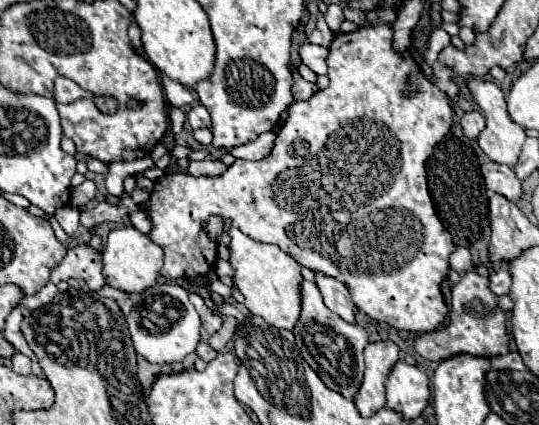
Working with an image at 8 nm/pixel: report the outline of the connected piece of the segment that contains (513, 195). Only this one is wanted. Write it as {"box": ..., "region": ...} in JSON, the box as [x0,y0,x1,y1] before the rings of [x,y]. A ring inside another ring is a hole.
{"box":[480,161,522,201],"region":[[[486,161],[480,165],[480,173],[484,179],[486,189],[496,191],[500,195],[504,195],[510,201],[518,201],[522,195],[520,189],[520,179],[514,175],[514,171],[508,165],[498,165],[492,161]]]}

